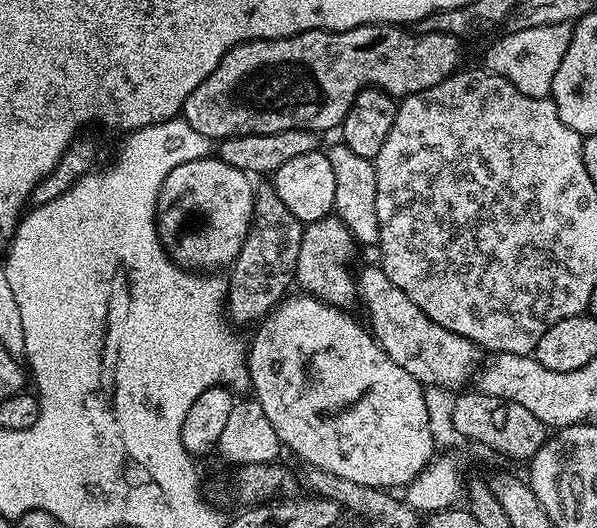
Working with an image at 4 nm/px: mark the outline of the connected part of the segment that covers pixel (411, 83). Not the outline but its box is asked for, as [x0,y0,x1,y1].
[180,24,462,142]

